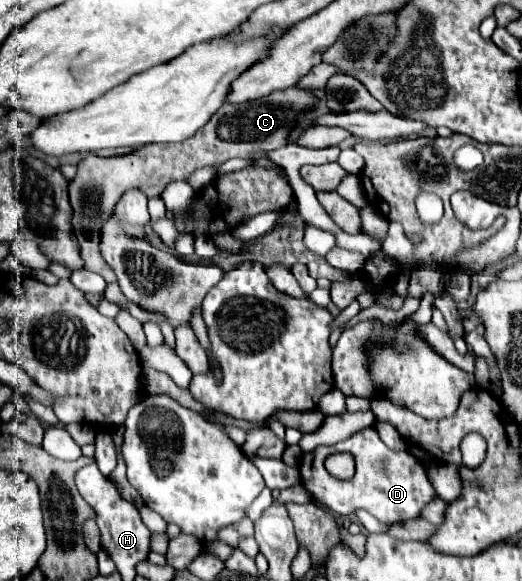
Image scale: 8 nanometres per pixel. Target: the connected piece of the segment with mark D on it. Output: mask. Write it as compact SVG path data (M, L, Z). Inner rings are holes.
M374 427L360 429L346 441L336 443L332 447L320 445L312 453L304 453L300 459L300 473L302 473L302 483L310 491L310 495L328 509L332 509L334 513L352 515L354 509L366 509L384 525L416 519L424 503L430 501L432 495L436 495L434 487L426 477L422 463L406 451L398 453L386 447L386 443L380 439ZM336 451L354 453L356 475L350 481L336 481L336 477L332 477L324 469L324 459Z

